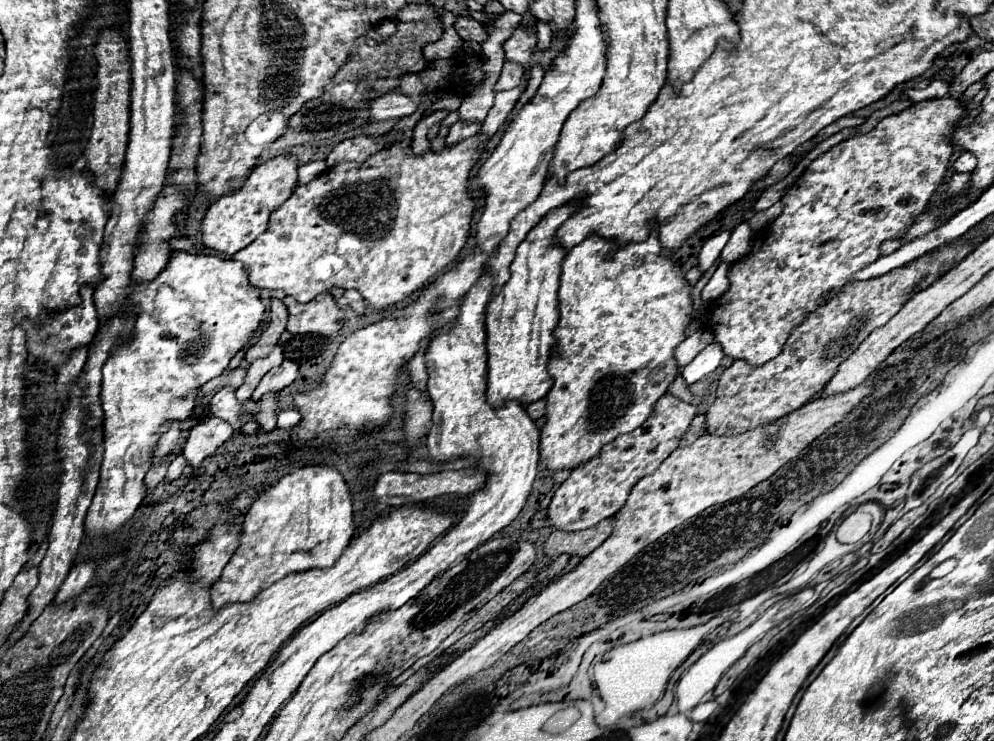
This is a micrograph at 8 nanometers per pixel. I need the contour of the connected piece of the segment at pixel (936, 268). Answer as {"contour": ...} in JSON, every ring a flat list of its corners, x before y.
{"contour":[[958,242,952,248,942,248,928,256,918,258,906,266,894,268,892,272,866,280,846,284,842,290,826,296,826,302,812,310,790,334,784,350,762,366,752,366,744,360,734,360,722,370,716,388,716,400,706,412,706,432,734,432,748,430,766,422,772,422,812,398,816,398,828,382,828,376,836,372,836,366,856,350,856,346,876,328,884,326,906,302,906,294,914,288,924,290,940,278,942,266,954,260,962,260,970,248]]}

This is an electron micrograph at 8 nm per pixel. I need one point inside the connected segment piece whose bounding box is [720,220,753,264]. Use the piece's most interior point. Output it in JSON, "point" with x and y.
{"point":[740,243]}

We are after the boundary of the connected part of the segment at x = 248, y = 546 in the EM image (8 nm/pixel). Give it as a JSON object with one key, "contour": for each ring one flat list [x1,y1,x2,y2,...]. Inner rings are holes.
{"contour":[[328,464,294,468,258,496,242,526,240,546,210,588,214,612,226,604,252,602,262,590,288,574,330,568,344,554,354,534,348,486,342,474]]}

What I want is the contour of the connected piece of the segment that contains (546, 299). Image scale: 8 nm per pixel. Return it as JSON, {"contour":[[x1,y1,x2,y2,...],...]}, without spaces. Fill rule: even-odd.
{"contour":[[572,200,560,208,550,210,520,242,516,256,510,264,510,280,488,300,486,306,486,352,488,352,488,390,486,400,492,408,500,408,506,402,514,400,522,406,542,400,552,388,552,376,548,374,548,364,554,356,554,330,558,324,558,278,560,278,560,262,566,256,564,246,554,244,558,226,562,226,572,214,582,208,582,202]]}

